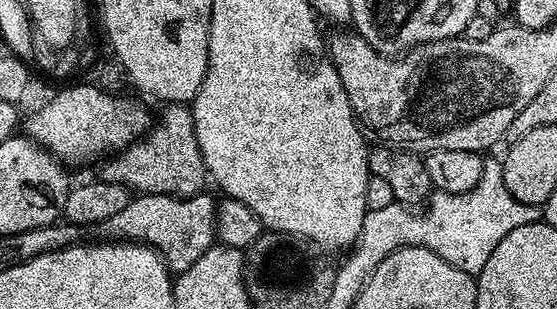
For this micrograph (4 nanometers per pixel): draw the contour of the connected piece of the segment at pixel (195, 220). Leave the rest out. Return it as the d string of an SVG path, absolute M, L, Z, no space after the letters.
M204 191L192 197L170 197L140 193L132 196L131 202L117 215L105 219L101 226L102 236L116 241L133 241L157 250L172 274L184 273L205 251L216 244L215 207L216 198Z

